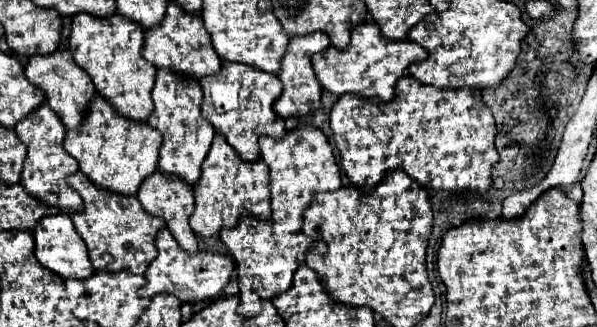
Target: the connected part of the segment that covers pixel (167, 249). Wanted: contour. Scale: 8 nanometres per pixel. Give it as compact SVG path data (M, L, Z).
M163 228L157 234L155 240L157 248L157 258L149 264L145 270L145 280L147 284L139 290L141 298L153 298L155 294L175 294L183 304L195 304L195 302L211 302L219 296L219 292L227 286L231 272L233 272L233 260L229 256L221 256L215 252L197 252L197 254L187 254L175 238L169 234L167 228Z

